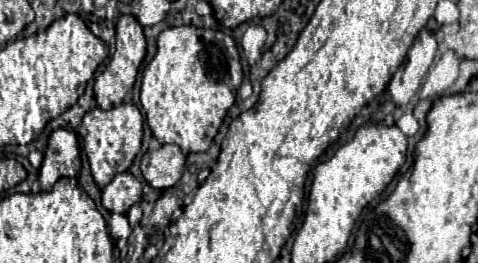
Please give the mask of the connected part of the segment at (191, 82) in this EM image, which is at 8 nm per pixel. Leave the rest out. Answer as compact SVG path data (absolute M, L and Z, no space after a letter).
M181 25L163 29L157 37L157 53L143 71L141 105L145 109L147 123L159 143L175 143L185 153L207 151L213 137L219 131L227 109L235 103L235 93L241 85L243 69L237 45L231 35L221 29L203 29L195 25Z

